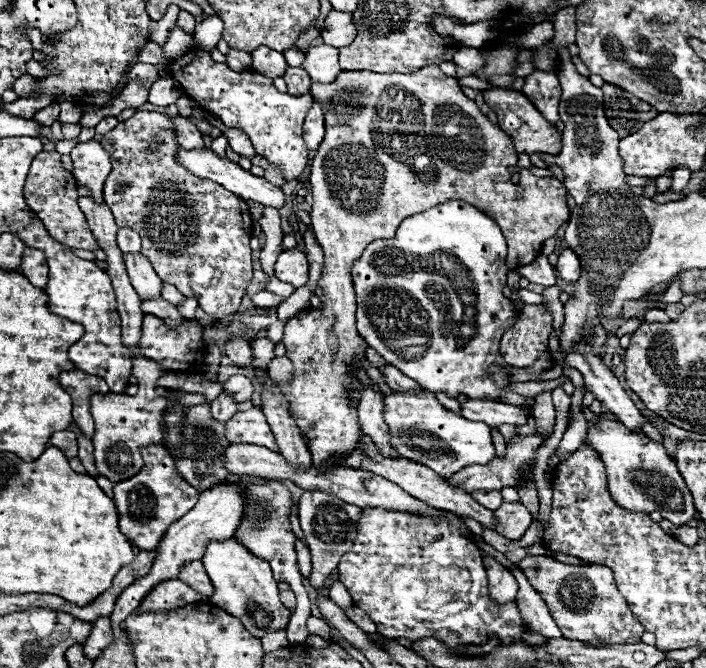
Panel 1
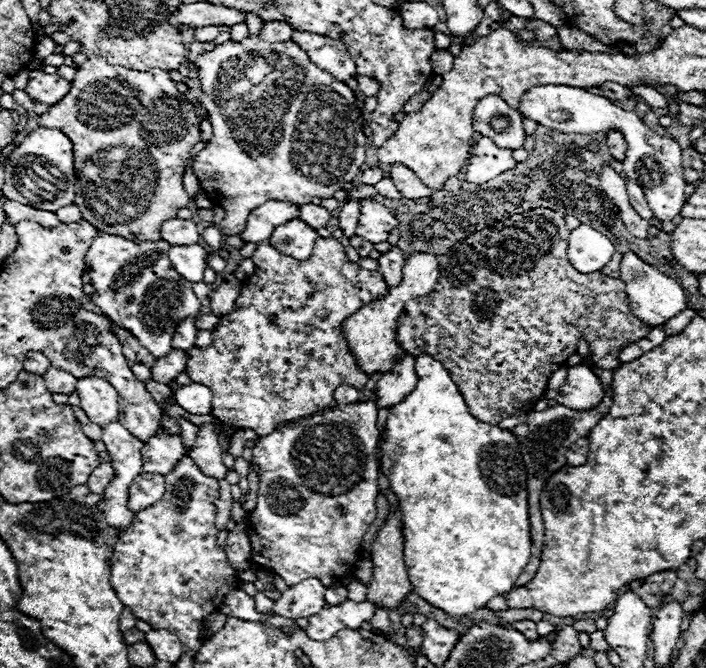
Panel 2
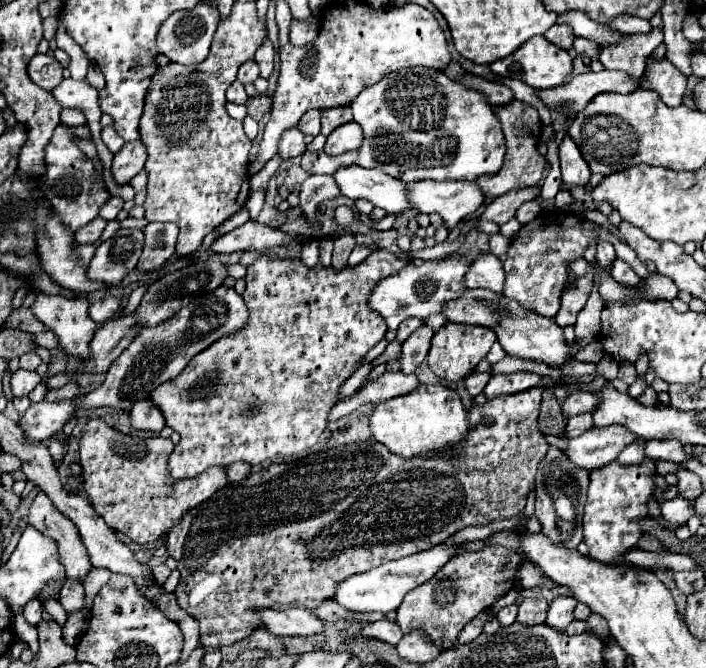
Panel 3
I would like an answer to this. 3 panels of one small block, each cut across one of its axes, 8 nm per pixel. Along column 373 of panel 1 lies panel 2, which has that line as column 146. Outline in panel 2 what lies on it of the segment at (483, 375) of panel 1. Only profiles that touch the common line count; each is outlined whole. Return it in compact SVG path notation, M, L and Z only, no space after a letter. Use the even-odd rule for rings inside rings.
M98 232L90 252L86 254L86 272L90 274L96 290L92 294L94 304L98 304L102 314L110 316L118 328L130 328L130 332L138 336L140 344L156 358L170 352L178 320L196 316L200 310L200 300L192 292L192 284L174 272L168 250L170 244L164 240L134 244L122 236Z

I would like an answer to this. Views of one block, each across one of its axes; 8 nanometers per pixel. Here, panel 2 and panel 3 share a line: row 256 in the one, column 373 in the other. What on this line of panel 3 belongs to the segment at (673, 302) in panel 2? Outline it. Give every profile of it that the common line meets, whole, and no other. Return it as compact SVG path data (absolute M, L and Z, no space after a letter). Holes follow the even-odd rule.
M378 620L378 622L372 622L372 624L366 624L360 632L358 632L358 638L374 638L374 640L380 640L380 642L386 642L386 644L392 644L396 646L400 640L402 640L402 630L396 622L390 622L390 620Z

